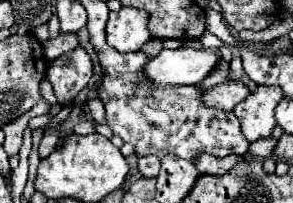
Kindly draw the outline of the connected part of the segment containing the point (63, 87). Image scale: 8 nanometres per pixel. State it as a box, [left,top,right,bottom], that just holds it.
[47,47,93,105]

